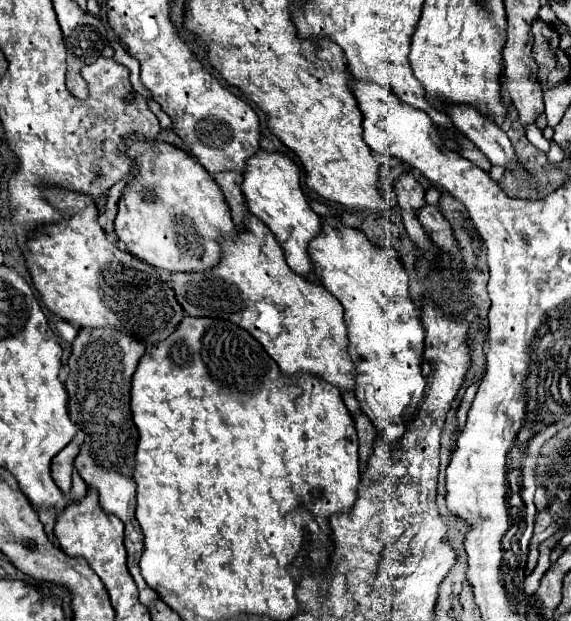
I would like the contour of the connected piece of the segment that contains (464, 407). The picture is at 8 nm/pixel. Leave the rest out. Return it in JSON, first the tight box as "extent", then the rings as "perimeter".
{"extent":[454,383,478,437],"perimeter":[[[474,383],[474,385],[470,385],[470,387],[468,387],[468,391],[466,391],[466,395],[464,395],[464,399],[462,399],[460,407],[458,407],[458,431],[456,431],[456,435],[454,435],[454,437],[458,437],[458,435],[460,435],[460,431],[462,431],[464,423],[466,423],[466,413],[468,413],[468,409],[470,409],[470,405],[472,405],[474,395],[476,395],[476,387],[478,387],[478,383]]]}

